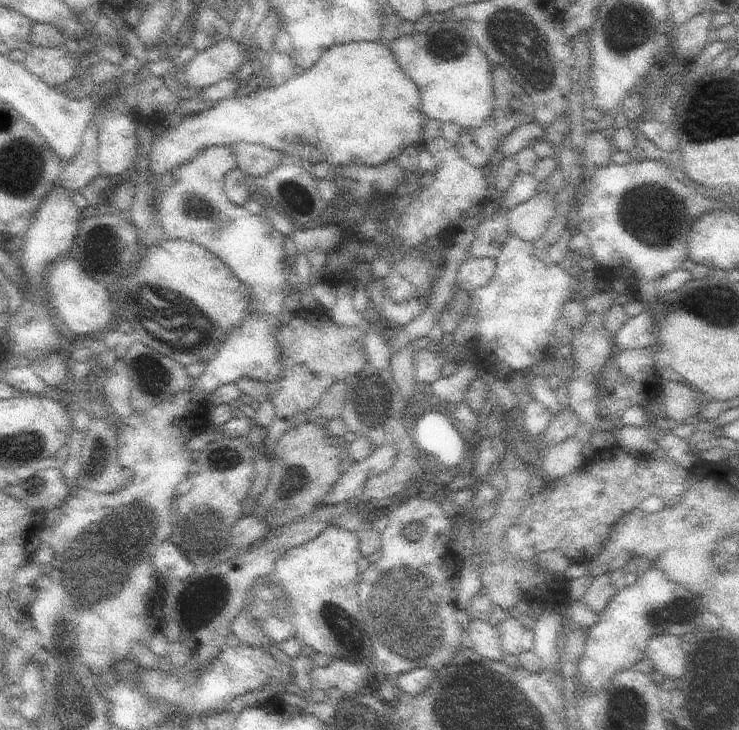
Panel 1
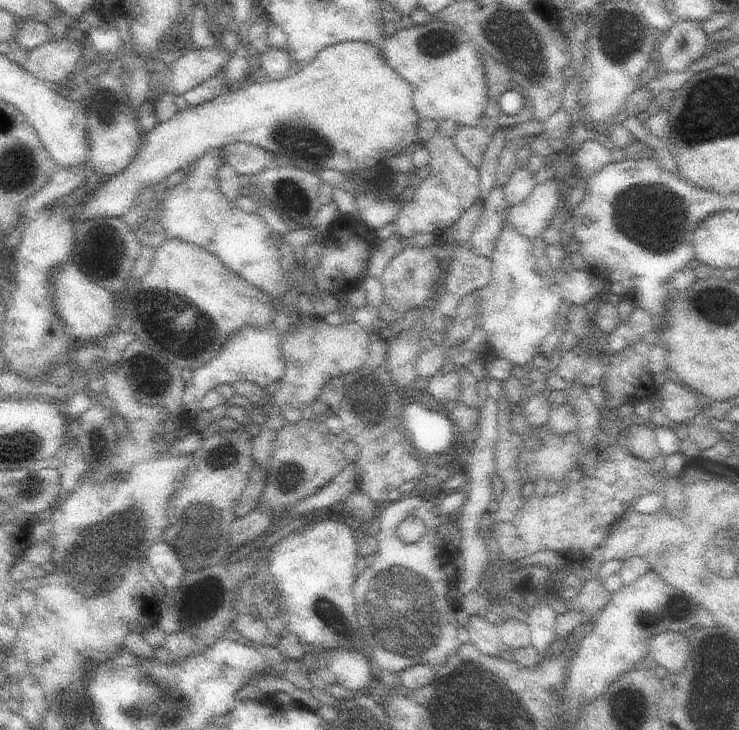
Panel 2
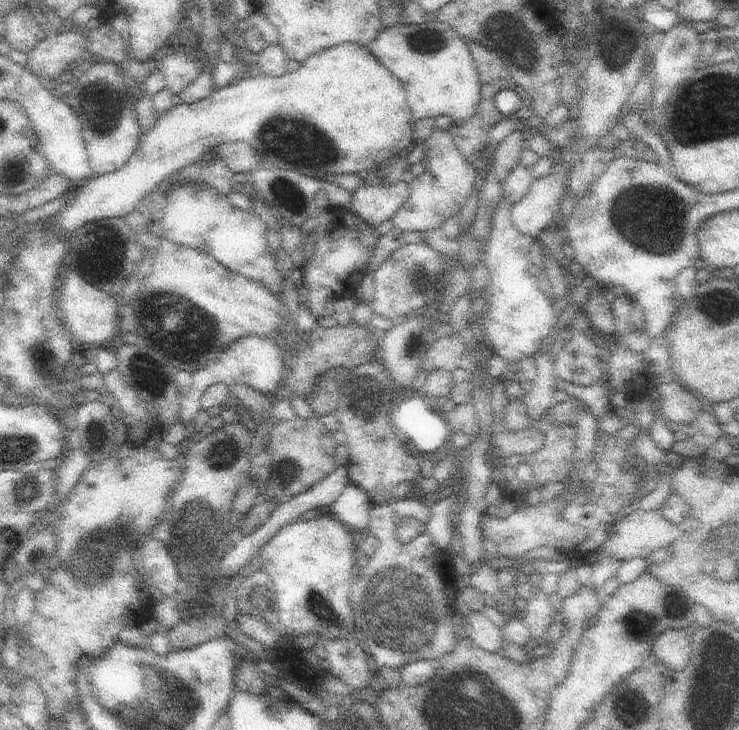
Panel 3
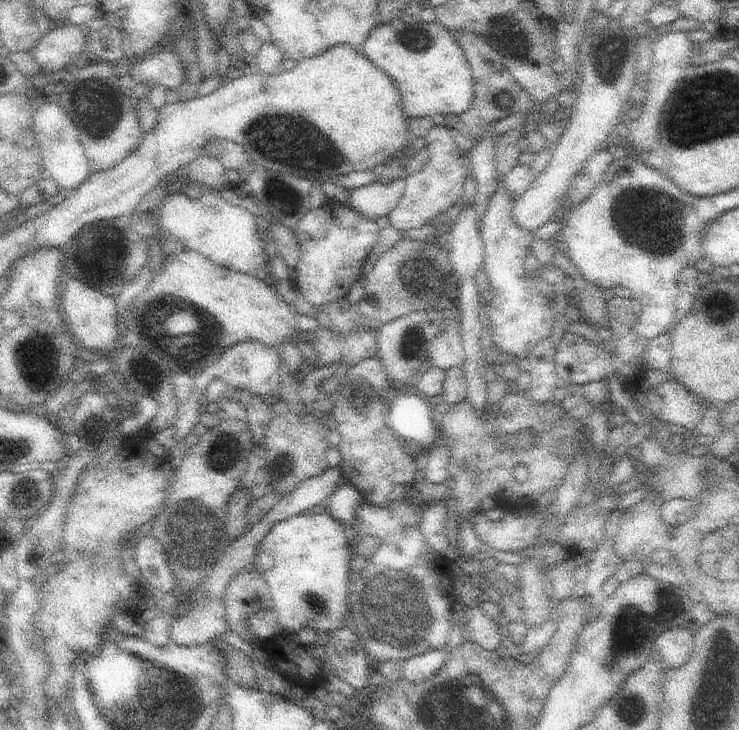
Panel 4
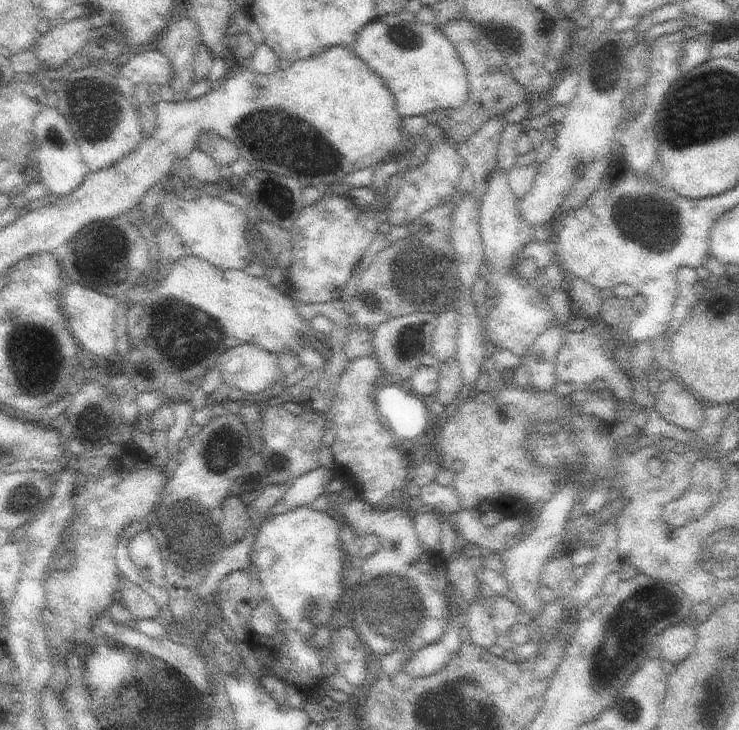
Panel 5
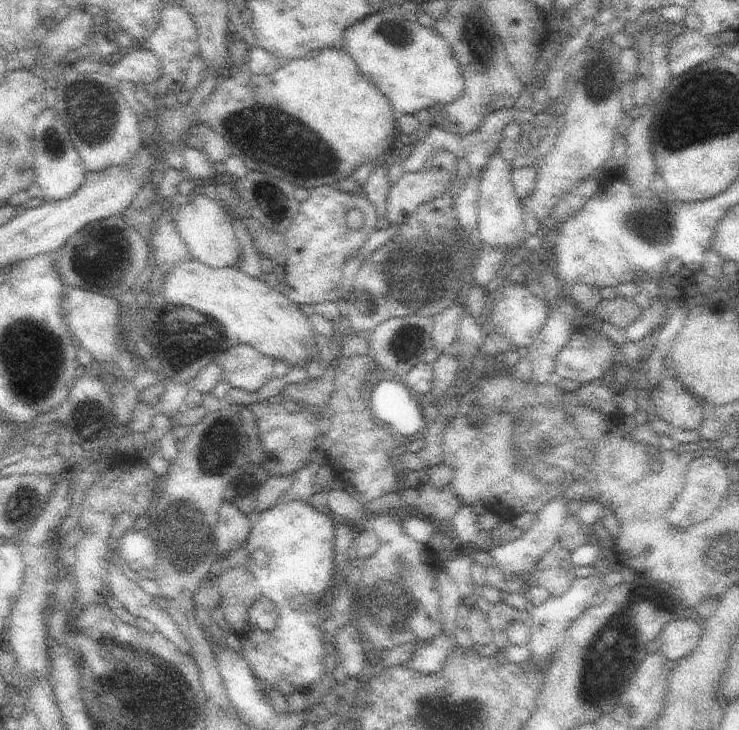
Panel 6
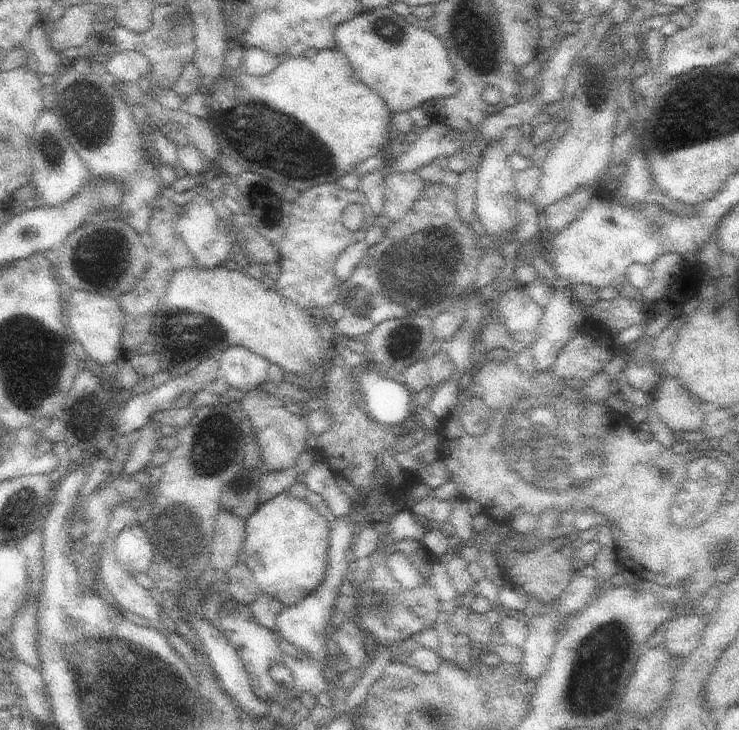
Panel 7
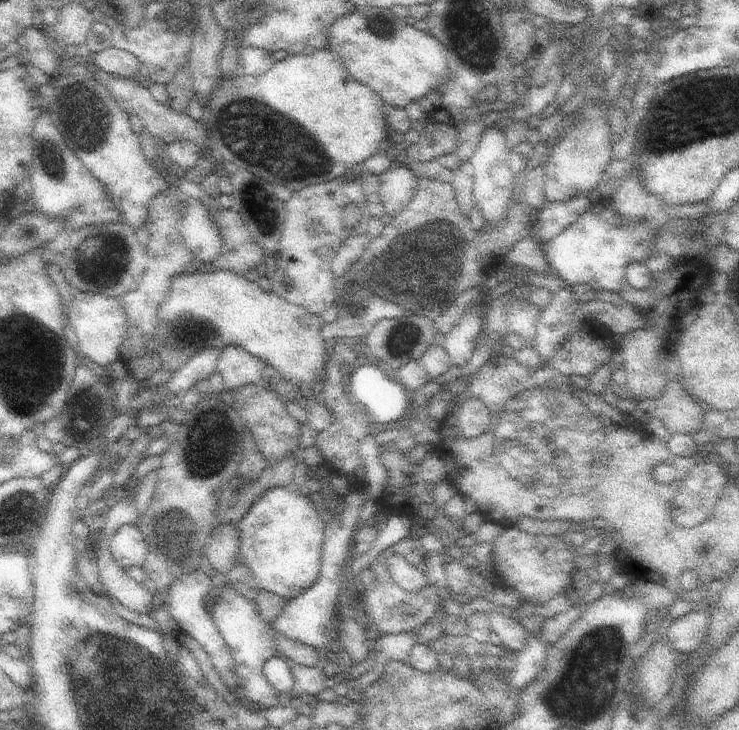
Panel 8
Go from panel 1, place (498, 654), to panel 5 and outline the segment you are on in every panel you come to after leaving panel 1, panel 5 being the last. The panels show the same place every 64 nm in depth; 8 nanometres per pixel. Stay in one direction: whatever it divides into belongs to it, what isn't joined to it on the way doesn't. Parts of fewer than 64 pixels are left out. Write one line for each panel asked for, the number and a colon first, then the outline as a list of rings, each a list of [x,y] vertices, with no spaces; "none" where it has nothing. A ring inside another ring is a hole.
2: [[[475,614],[471,618],[467,618],[467,626],[465,626],[469,640],[473,644],[473,648],[477,648],[481,654],[487,656],[499,656],[501,650],[505,650],[501,636],[499,636],[499,628],[489,624],[487,618]]]
3: [[[471,612],[465,618],[465,632],[471,642],[489,654],[497,654],[503,648],[503,628],[497,628],[485,612]]]
4: [[[473,606],[467,610],[467,618],[465,618],[465,634],[467,638],[481,646],[487,652],[495,652],[495,648],[501,646],[501,632],[497,628],[497,624],[479,608]]]
5: [[[475,600],[469,606],[469,610],[465,614],[463,626],[469,632],[469,640],[475,646],[481,646],[481,648],[489,650],[493,644],[497,644],[497,630],[493,626],[491,614],[485,610],[481,600]]]

